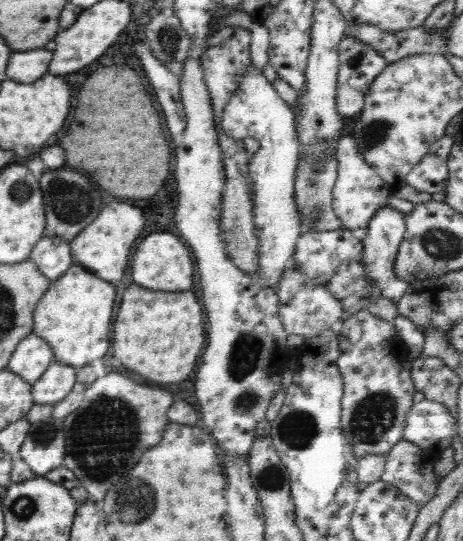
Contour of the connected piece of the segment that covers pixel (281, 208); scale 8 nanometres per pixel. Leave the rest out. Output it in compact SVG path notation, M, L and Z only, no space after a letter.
M254 64L242 74L237 93L223 109L220 118L223 132L234 139L255 137L260 147L248 162L248 185L254 195L253 222L258 240L258 272L260 278L275 288L287 268L299 238L302 218L295 202L294 182L300 162L300 146L294 110L273 89L272 83Z

